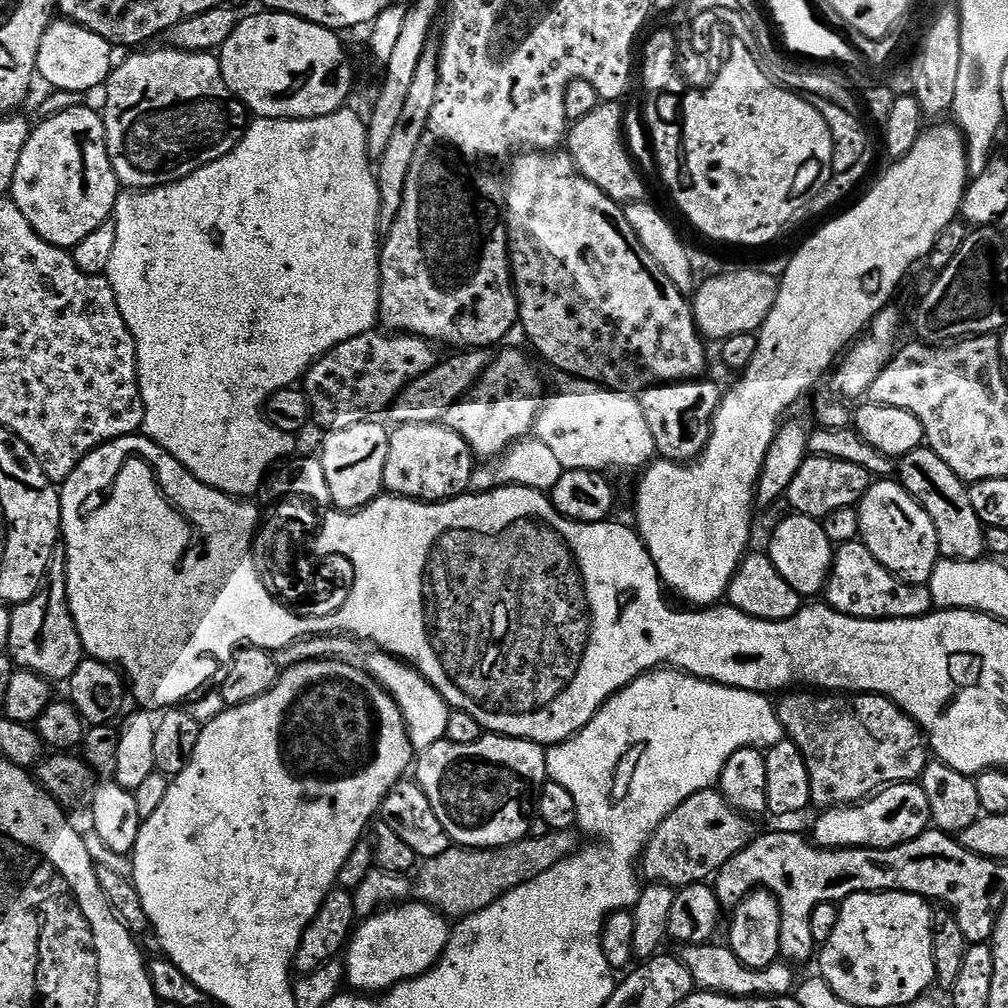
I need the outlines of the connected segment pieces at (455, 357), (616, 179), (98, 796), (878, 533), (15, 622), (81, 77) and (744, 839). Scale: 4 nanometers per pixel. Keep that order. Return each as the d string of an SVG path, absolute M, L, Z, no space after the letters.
M469 348L457 351L452 354L449 360L441 359L426 374L414 378L404 389L394 398L392 407L387 409L386 416L393 421L393 425L402 424L439 424L444 419L446 410L454 406L454 402L464 399L473 386L478 382L478 378L486 370L489 353L482 348Z
M601 102L594 110L590 110L590 114L586 114L586 118L575 121L568 129L566 151L575 162L576 171L582 173L590 182L594 182L594 186L598 186L602 194L606 194L623 206L643 201L645 196L644 180L636 173L636 168L632 165L631 158L628 157L628 148L624 145L624 112L619 108L620 106L616 102Z
M91 725L86 731L82 745L82 758L86 765L100 779L107 778L108 782L100 783L93 789L90 805L92 804L92 830L96 832L110 850L119 856L128 856L137 844L138 830L142 823L135 805L133 792L118 786L114 780L114 761L117 757L119 731L113 725Z
M880 478L869 483L866 494L858 505L860 514L859 539L868 547L870 554L895 576L910 584L927 584L934 574L936 561L941 559L938 534L930 514L892 478Z
M58 546L52 552L52 561L48 563L48 573L44 576L42 586L34 598L25 604L17 604L11 609L10 638L7 651L17 669L33 672L43 680L71 681L74 670L78 670L86 653L82 646L82 638L78 634L78 626L72 617L68 605L68 551Z
M63 18L49 23L42 34L42 42L38 46L38 62L36 70L39 79L49 84L49 89L57 92L84 92L92 94L96 87L103 85L114 67L112 60L113 45L106 42L98 34L73 24Z
M718 790L699 792L686 798L686 802L658 826L655 834L648 837L648 845L638 861L643 879L679 890L715 877L726 861L752 843L754 831L748 820L751 819L745 813L729 806Z

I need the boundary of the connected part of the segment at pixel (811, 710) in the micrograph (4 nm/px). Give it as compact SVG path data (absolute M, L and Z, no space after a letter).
M803 690L804 692L789 691L775 705L776 716L780 719L780 725L784 727L784 735L792 740L798 746L802 758L806 762L806 770L810 774L812 783L812 804L817 809L839 808L842 804L859 804L861 800L868 799L873 792L880 791L881 788L890 784L907 784L909 782L919 781L924 773L924 768L930 762L930 749L926 743L926 737L920 730L920 725L912 717L908 716L898 707L894 701L886 696L873 696L871 694L817 694L812 690Z

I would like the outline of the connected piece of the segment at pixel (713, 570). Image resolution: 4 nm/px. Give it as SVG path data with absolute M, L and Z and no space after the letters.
M936 122L936 124L931 128L931 126L925 127L923 131L920 133L920 137L916 142L914 142L914 146L910 151L904 156L899 157L895 162L892 162L892 165L889 166L888 169L884 172L884 177L881 178L880 181L877 182L876 185L873 186L872 189L869 190L868 193L865 194L864 197L861 198L860 201L857 202L856 205L853 206L852 209L849 210L845 216L840 216L837 220L832 220L829 222L825 228L820 228L816 233L813 234L812 237L809 238L808 241L805 242L804 245L801 246L800 249L797 250L796 253L792 256L792 261L788 264L788 269L784 272L784 277L781 275L778 280L778 287L776 289L776 301L774 302L774 306L770 310L770 314L766 318L766 322L759 330L759 338L758 342L758 354L754 354L754 362L750 362L750 366L742 375L739 377L740 380L736 385L733 386L732 389L725 391L723 393L722 399L720 401L720 405L718 406L718 410L716 411L716 416L712 419L712 433L710 434L710 438L708 439L708 444L704 448L704 451L700 453L698 459L695 462L677 462L675 460L666 460L663 458L656 458L651 461L643 469L642 474L644 477L640 480L640 485L636 488L636 524L634 523L635 531L638 533L641 541L648 548L648 553L650 554L650 558L654 562L654 566L656 567L656 574L660 577L663 587L667 589L669 593L677 592L678 595L681 596L684 600L689 600L689 605L692 606L716 606L721 603L727 597L728 587L730 586L730 582L734 578L734 574L738 570L738 566L744 561L744 557L746 553L749 551L750 545L748 545L748 539L752 536L752 500L754 504L754 499L758 494L758 485L760 483L760 471L764 469L764 459L766 458L766 454L770 450L770 442L774 442L774 438L776 437L777 432L780 431L782 427L782 421L785 419L784 411L787 408L792 408L796 403L799 402L800 399L803 398L804 395L807 394L808 391L811 390L812 387L815 386L816 383L819 382L820 379L827 377L829 375L830 369L837 363L838 357L867 329L868 325L871 324L873 318L875 318L880 311L886 307L889 307L893 303L892 295L896 292L896 287L899 286L900 283L904 280L904 275L907 274L908 271L911 270L912 267L915 266L916 263L927 261L928 255L930 254L930 250L934 250L934 242L938 238L938 234L942 234L942 230L946 230L946 226L950 226L950 222L954 222L960 216L960 203L963 200L963 194L968 188L968 183L970 181L970 177L968 174L968 149L964 147L964 134L960 131L959 127L955 123L949 122L949 124L944 124L948 122Z

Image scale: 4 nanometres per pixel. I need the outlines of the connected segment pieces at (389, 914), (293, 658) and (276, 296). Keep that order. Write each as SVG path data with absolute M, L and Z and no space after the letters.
M400 902L361 919L342 956L347 987L360 994L383 994L395 984L421 976L440 960L449 935L449 921L429 904L419 902Z
M312 634L303 640L297 640L288 648L279 649L275 653L275 658L281 666L311 660L341 660L350 666L360 668L367 676L373 676L394 698L398 710L402 712L404 725L408 728L408 740L417 753L424 752L446 737L450 706L442 698L442 694L434 690L432 681L426 679L424 673L401 660L399 656L391 656L383 648L343 634Z
M348 111L331 112L328 116L313 120L253 119L234 151L218 162L210 162L173 184L161 188L124 190L116 197L114 254L110 254L106 275L114 290L118 310L122 310L122 318L136 343L136 369L144 403L143 435L155 447L166 450L175 458L192 479L226 496L252 498L259 488L261 491L270 469L293 455L293 433L270 426L264 418L264 405L268 399L278 390L291 388L303 381L312 363L331 348L358 334L373 331L378 324L382 247L380 199L376 173L368 154L365 121Z

